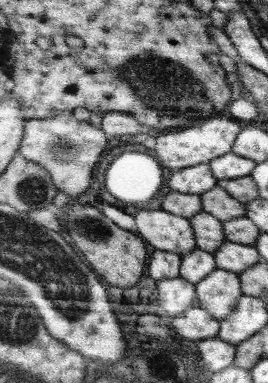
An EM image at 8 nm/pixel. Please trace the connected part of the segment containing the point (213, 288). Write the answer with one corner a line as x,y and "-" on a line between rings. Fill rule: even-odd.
216,268
204,279
195,283
196,305
204,307
219,321
234,312
244,291
241,289
240,275

